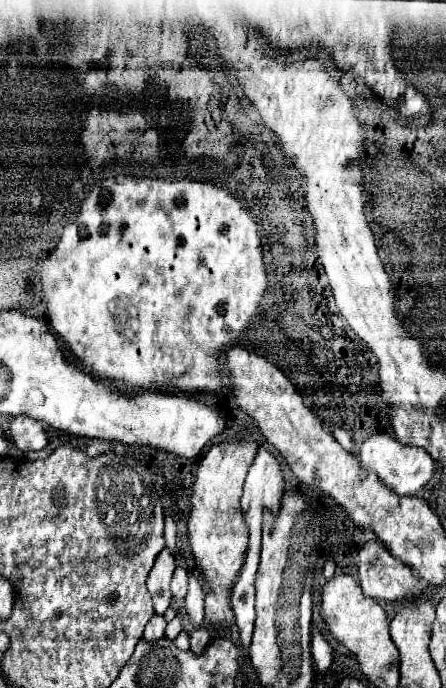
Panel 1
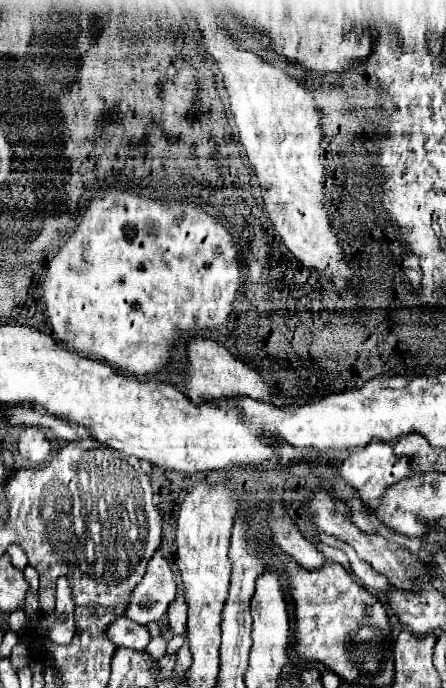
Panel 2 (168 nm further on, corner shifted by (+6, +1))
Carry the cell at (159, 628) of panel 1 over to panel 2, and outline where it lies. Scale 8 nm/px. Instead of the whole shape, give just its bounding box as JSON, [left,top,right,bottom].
[107,618,149,650]

